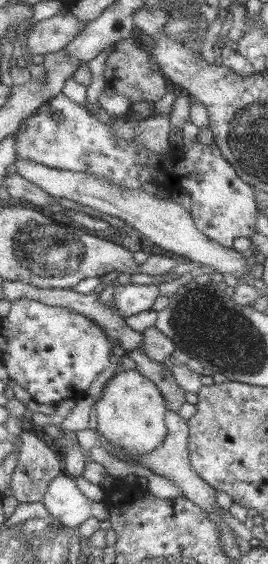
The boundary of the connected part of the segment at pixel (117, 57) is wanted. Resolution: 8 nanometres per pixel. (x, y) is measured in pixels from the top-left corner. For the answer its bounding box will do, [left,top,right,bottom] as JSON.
[103,39,166,105]

